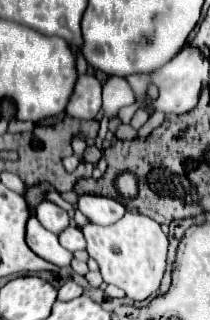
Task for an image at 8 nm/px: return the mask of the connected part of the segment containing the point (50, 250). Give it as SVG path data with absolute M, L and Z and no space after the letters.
M34 216L28 220L28 226L26 226L26 242L40 258L44 258L56 266L70 266L70 262L74 258L74 254L70 254L66 248L62 248L62 244L58 242L58 236L48 232Z

